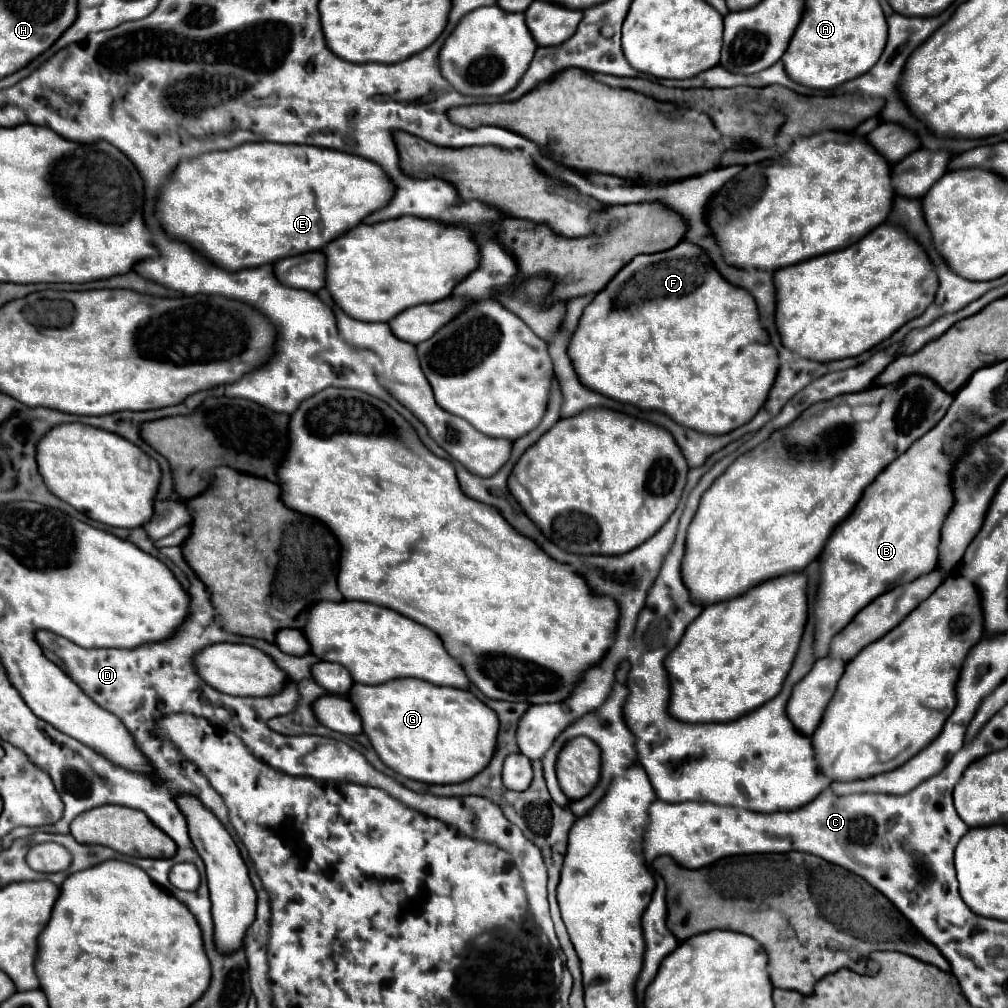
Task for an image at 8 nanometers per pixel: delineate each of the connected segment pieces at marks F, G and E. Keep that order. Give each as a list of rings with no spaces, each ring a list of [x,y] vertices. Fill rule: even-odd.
[[[682,241],[668,251],[660,251],[660,253],[652,253],[652,255],[636,255],[584,309],[580,325],[578,325],[576,333],[572,335],[568,353],[570,353],[570,359],[574,363],[574,369],[580,377],[580,381],[586,387],[590,387],[606,397],[612,397],[620,403],[636,405],[644,411],[646,409],[662,411],[684,427],[690,427],[690,429],[702,431],[702,433],[710,433],[710,435],[724,435],[724,433],[730,433],[730,431],[742,427],[746,421],[750,421],[754,417],[754,413],[758,413],[758,409],[764,405],[764,401],[770,393],[770,385],[774,385],[774,377],[778,371],[778,351],[772,347],[772,343],[766,341],[764,335],[768,335],[768,329],[766,329],[766,325],[762,325],[762,317],[760,317],[754,297],[746,289],[730,285],[716,271],[708,253],[700,245]]]
[[[394,679],[382,685],[354,685],[350,701],[362,717],[364,733],[368,735],[378,757],[396,773],[422,783],[462,783],[478,775],[494,757],[498,737],[498,715],[484,705],[476,695],[456,687],[438,687],[420,679]]]
[[[244,143],[230,151],[212,151],[194,159],[182,159],[162,187],[158,219],[170,237],[188,241],[222,269],[240,271],[262,267],[294,253],[320,251],[342,233],[354,229],[370,213],[386,207],[396,185],[386,171],[360,155],[314,145]]]

